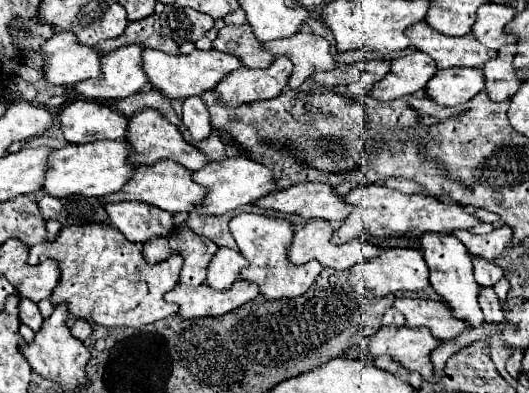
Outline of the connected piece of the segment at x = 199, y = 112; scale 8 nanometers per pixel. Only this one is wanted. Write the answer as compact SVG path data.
M187 97L183 101L183 123L191 131L195 141L201 141L209 135L211 131L209 109L205 107L201 97Z

